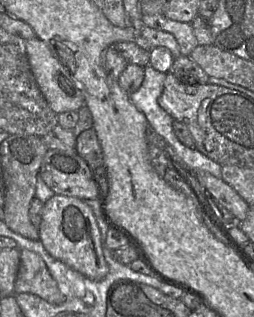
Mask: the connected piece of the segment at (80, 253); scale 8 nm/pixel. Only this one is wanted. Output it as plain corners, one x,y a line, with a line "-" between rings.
55,194
43,205
38,231
39,240
55,259
95,281
107,275
109,267
104,257
101,231
93,209
85,201

